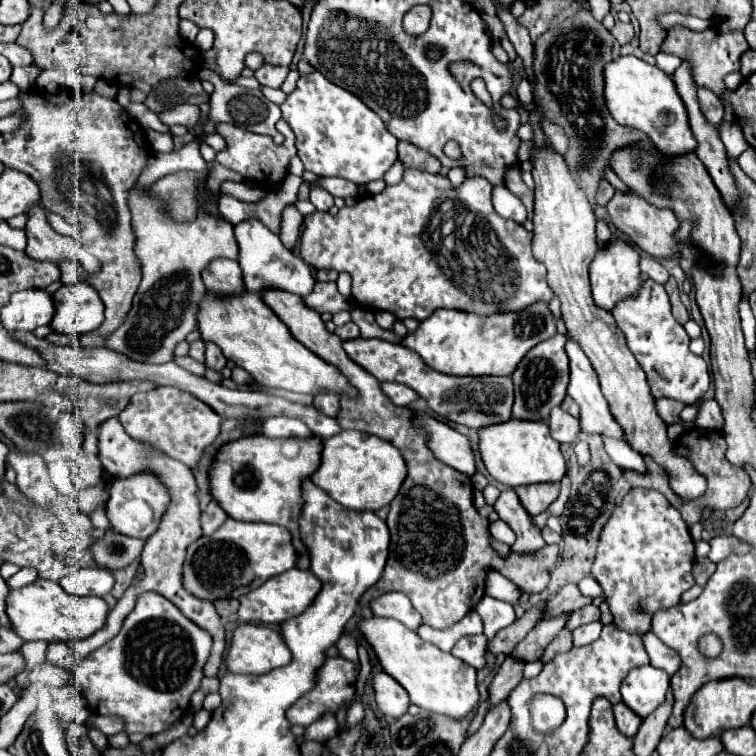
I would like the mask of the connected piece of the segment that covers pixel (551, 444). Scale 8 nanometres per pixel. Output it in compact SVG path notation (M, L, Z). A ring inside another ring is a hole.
M509 419L499 425L485 425L485 429L479 431L479 455L491 477L509 487L553 483L561 481L565 475L565 459L559 449L559 441L551 437L545 421Z

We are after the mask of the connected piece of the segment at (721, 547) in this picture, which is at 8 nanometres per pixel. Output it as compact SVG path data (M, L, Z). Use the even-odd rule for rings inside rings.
M713 537L709 541L709 545L711 545L709 559L715 561L715 563L721 561L721 559L725 559L729 555L729 547L735 553L747 553L749 551L749 547L745 543L741 543L741 541L737 541L735 537Z

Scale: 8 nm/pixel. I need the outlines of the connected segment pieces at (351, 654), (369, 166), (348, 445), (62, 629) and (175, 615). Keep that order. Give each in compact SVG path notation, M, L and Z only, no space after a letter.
M351 633L343 635L337 641L337 647L339 647L339 655L341 657L345 657L345 659L349 659L353 663L357 661L357 639L355 639L355 635L351 635Z
M319 71L299 77L295 91L287 95L283 111L285 121L297 137L297 155L305 169L319 177L343 177L363 185L373 179L383 179L385 171L397 161L397 139L387 131L381 117Z
M341 431L323 441L321 463L311 481L331 499L351 511L377 511L391 503L407 475L405 459L387 441L361 431Z
M37 579L21 589L11 589L7 597L7 615L13 629L25 641L79 641L91 637L95 631L103 629L107 623L109 607L99 597L75 597L65 593L55 581Z
M143 593L137 599L135 609L127 615L117 637L89 653L79 663L77 681L91 711L123 719L127 735L155 735L169 729L185 715L189 697L193 695L193 691L199 689L199 681L203 679L203 665L209 657L209 651L211 635L205 629L199 629L199 625L189 621L171 601L167 601L159 593Z

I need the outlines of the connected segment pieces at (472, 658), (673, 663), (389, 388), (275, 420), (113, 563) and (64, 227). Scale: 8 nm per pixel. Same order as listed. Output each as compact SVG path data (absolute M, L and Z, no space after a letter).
M469 635L457 641L457 645L451 649L451 653L475 669L483 669L487 665L487 639L485 635Z
M649 631L649 633L645 633L641 639L643 639L643 645L645 645L645 649L647 649L647 655L649 655L653 667L665 669L669 675L673 675L673 673L679 669L679 665L681 665L679 655L677 655L673 649L669 649L663 641L659 641L659 637L655 637L655 635Z
M381 383L383 393L387 393L387 397L391 397L391 401L395 405L409 405L413 401L419 399L419 395L411 389L407 389L407 385L399 385L399 383Z
M269 417L267 421L263 421L263 435L279 439L307 439L313 433L311 429L307 429L307 425L303 425L303 421L297 421L297 417Z
M107 529L107 535L95 543L93 555L101 567L115 571L127 567L133 559L137 559L141 555L141 549L143 549L141 539L131 539L115 533L113 529Z
M48 212L48 222L51 227L57 231L57 233L63 233L63 235L71 235L71 237L75 237L75 235L79 235L79 225L69 225L69 223L65 223L58 214L53 212Z

